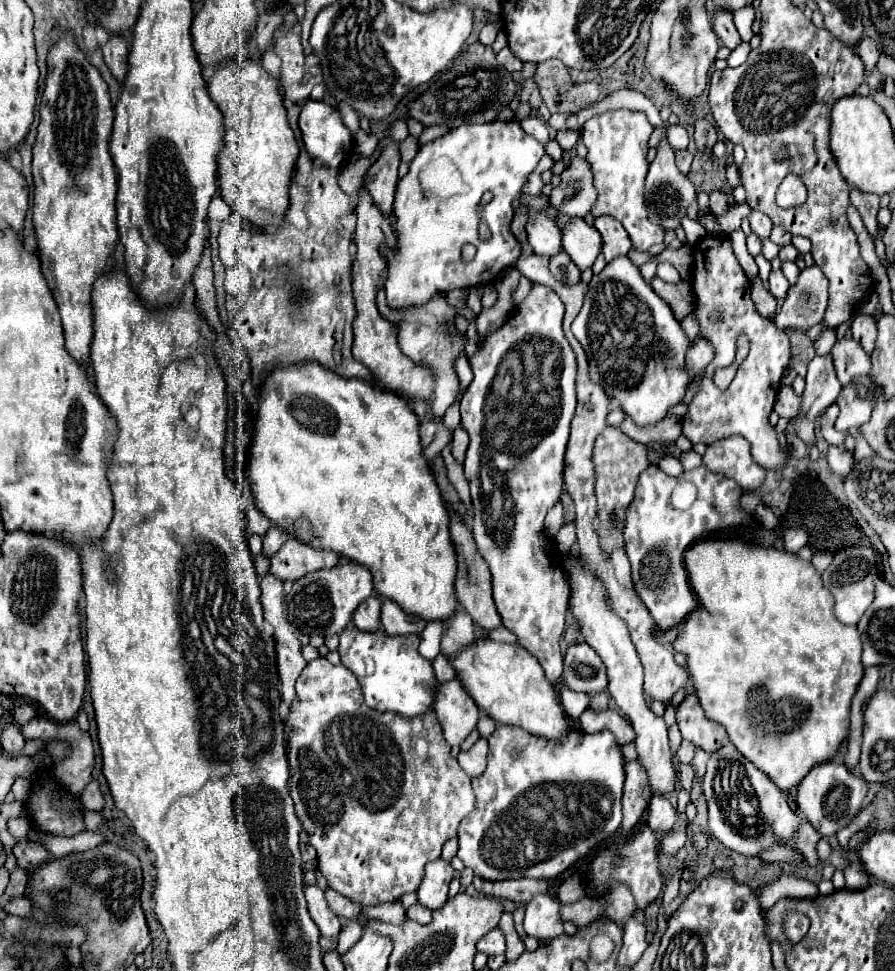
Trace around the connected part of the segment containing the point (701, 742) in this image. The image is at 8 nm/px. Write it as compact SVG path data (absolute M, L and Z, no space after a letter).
M690 692L676 708L676 722L684 740L690 740L694 746L704 748L706 752L716 752L724 744L724 728L704 716L704 710L694 692Z

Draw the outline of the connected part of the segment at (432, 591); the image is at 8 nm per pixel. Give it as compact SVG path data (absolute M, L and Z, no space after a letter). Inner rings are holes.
M298 362L290 364L288 368L274 368L264 380L264 386L260 390L258 410L256 418L252 422L252 439L246 449L243 449L240 439L236 440L237 452L247 452L248 457L236 458L237 465L246 468L252 496L256 502L256 508L270 518L276 526L284 528L288 534L296 536L300 542L310 544L314 548L332 550L340 556L346 556L362 566L366 566L374 576L374 588L380 596L394 600L404 608L408 614L416 614L424 620L446 620L456 610L456 596L454 596L454 574L456 574L456 552L452 548L450 540L450 528L448 528L448 512L442 504L440 490L434 482L434 476L430 474L430 468L426 460L422 458L422 446L420 446L420 434L418 434L418 418L412 412L410 404L398 396L396 392L382 390L380 386L356 380L356 378L342 378L336 372L324 368L320 362ZM300 522L308 522L308 530L300 532Z

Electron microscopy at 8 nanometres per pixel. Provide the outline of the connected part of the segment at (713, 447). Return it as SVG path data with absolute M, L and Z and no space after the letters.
M742 436L712 442L702 458L712 472L724 472L726 478L736 480L746 492L758 490L764 484L764 468L752 460L750 444Z

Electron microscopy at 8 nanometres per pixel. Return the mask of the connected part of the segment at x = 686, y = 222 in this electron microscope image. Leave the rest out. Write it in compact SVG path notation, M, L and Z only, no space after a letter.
M684 216L684 220L682 220L682 228L686 230L686 238L688 238L688 242L690 242L690 246L696 246L704 236L706 236L706 230L704 230L704 226L700 226L698 222L694 222L694 220L690 220L688 216Z

